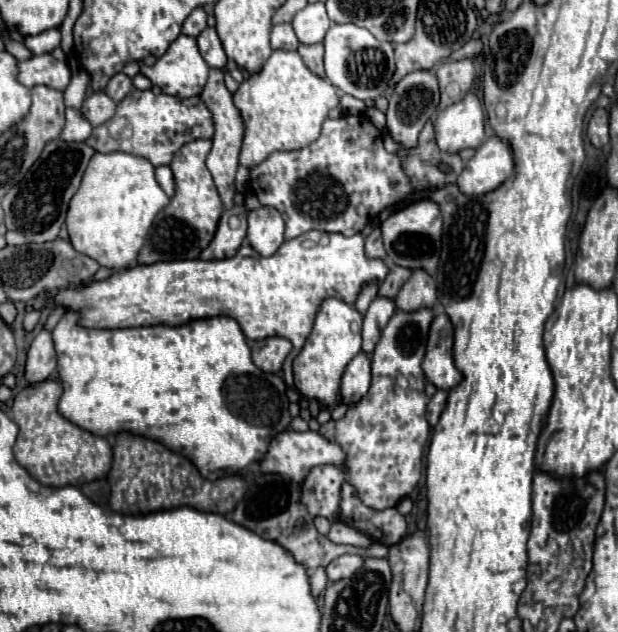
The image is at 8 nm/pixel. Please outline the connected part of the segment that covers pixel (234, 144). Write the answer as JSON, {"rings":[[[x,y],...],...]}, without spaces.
{"rings":[[[211,69],[209,71],[207,85],[205,85],[205,89],[201,91],[199,97],[205,101],[207,109],[213,113],[213,123],[215,123],[215,135],[211,139],[213,147],[211,147],[209,157],[207,157],[207,169],[213,175],[215,187],[217,187],[219,195],[221,195],[225,207],[231,207],[233,205],[233,195],[235,195],[233,179],[235,179],[235,171],[239,167],[239,149],[241,149],[241,141],[243,141],[243,121],[241,121],[239,111],[235,109],[235,105],[231,101],[229,89],[225,87],[223,71],[221,69]]]}

